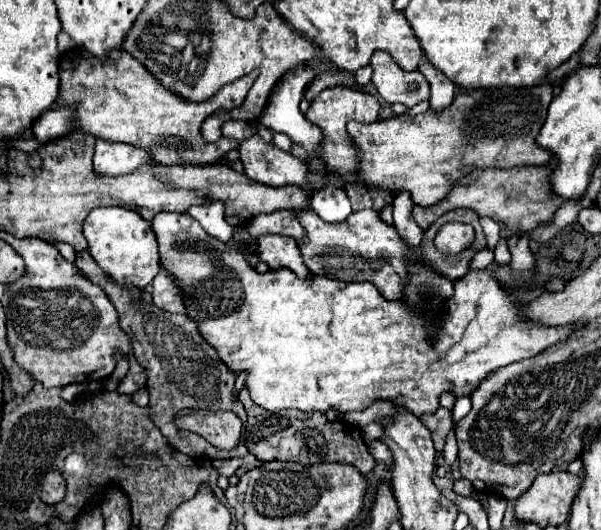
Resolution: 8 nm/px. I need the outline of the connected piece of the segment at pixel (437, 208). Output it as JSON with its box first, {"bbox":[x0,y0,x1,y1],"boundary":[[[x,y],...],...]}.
{"bbox":[413,166,565,238],"boundary":[[[523,166],[523,168],[511,168],[511,170],[497,170],[497,168],[475,170],[465,178],[461,178],[441,202],[427,208],[415,206],[413,218],[425,230],[449,210],[471,208],[477,212],[477,216],[489,216],[497,224],[503,224],[507,228],[507,238],[513,236],[515,232],[531,232],[539,224],[549,222],[555,210],[565,202],[551,194],[549,174],[551,170],[545,166]]]}

